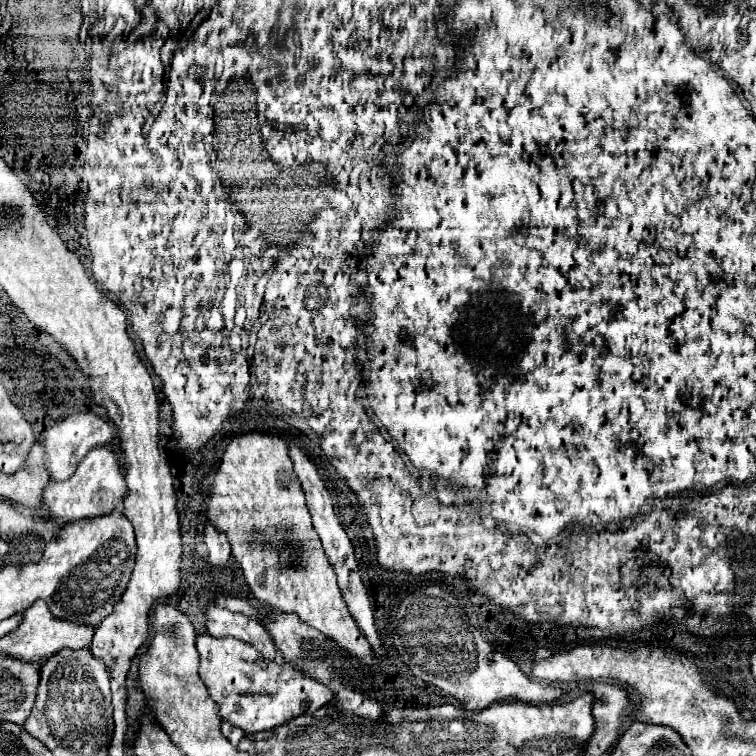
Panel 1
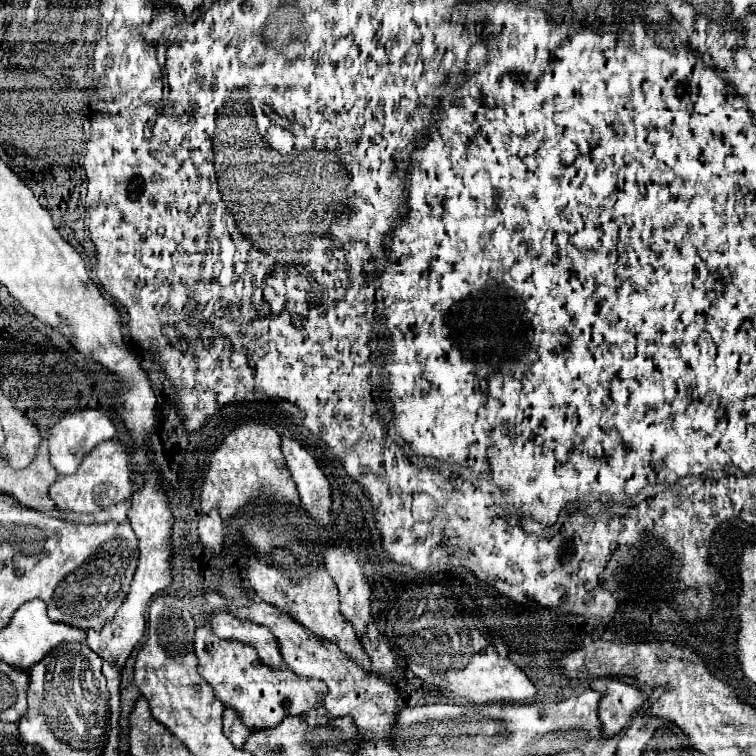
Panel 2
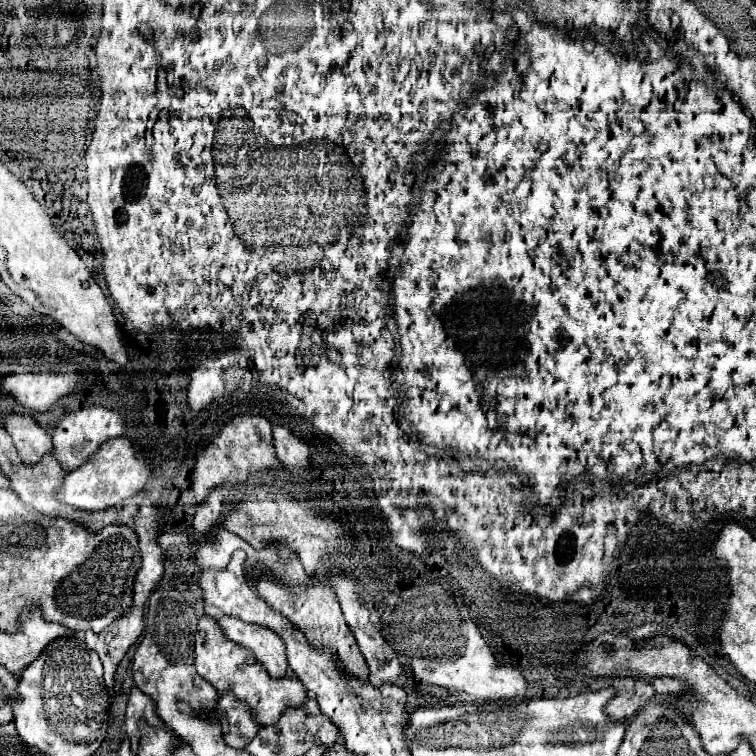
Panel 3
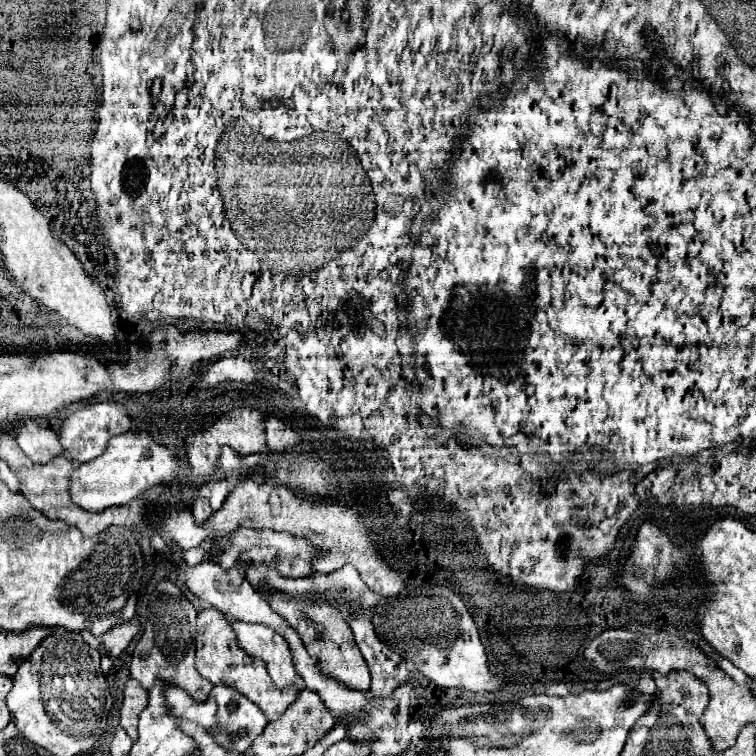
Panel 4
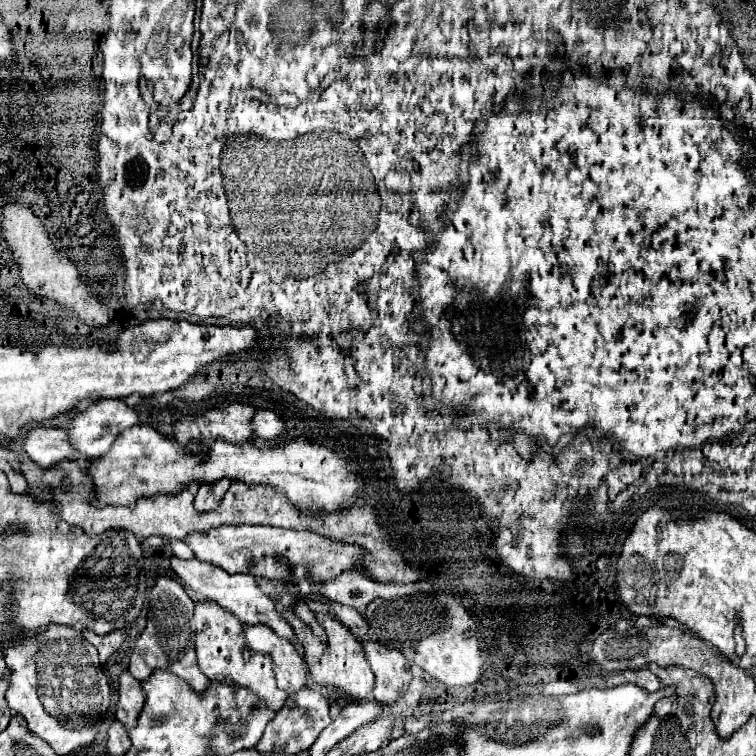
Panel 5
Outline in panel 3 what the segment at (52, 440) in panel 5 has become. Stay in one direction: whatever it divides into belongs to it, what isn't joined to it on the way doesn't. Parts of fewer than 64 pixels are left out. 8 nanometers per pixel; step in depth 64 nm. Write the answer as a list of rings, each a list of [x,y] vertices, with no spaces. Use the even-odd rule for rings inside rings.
[[[6,414],[4,428],[10,434],[14,448],[18,450],[18,456],[24,464],[36,464],[40,456],[52,448],[48,432],[40,428],[30,416]]]

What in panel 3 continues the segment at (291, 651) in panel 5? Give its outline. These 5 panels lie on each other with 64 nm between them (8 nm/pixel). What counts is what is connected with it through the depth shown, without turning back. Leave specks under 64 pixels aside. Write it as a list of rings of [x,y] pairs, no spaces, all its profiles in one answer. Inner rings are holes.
[[[222,616],[218,618],[218,626],[222,628],[224,636],[228,640],[248,646],[256,658],[266,666],[272,678],[282,678],[288,672],[288,660],[286,660],[286,648],[284,642],[278,634],[268,630],[266,626],[258,624],[248,624],[232,616]]]

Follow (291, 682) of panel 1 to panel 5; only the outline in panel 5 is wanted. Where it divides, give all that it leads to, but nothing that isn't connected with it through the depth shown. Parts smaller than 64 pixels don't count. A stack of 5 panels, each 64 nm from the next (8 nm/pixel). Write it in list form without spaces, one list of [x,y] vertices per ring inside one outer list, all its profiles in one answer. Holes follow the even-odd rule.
[[[212,602],[196,604],[194,622],[196,622],[198,668],[202,670],[202,674],[208,680],[228,680],[238,686],[244,686],[244,688],[252,690],[260,700],[264,700],[270,710],[278,712],[284,706],[288,694],[280,692],[276,688],[270,656],[252,652],[244,646],[242,624],[234,616],[230,616],[230,612],[224,612],[218,604],[212,604]]]

